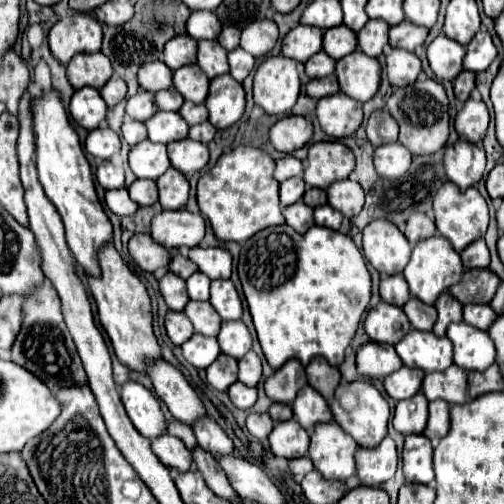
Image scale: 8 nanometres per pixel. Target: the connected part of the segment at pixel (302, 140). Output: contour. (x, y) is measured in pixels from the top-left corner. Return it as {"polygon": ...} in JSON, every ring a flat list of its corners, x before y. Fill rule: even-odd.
{"polygon":[[288,115,270,127,270,143,276,151,292,153,312,139,312,123,298,115]]}

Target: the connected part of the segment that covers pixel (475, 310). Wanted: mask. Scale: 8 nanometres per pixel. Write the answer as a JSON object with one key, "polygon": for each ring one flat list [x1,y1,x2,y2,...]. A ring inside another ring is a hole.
{"polygon":[[470,303,464,305,464,321,476,329,486,331,496,319,496,313,492,311,490,305,480,305,480,303]]}

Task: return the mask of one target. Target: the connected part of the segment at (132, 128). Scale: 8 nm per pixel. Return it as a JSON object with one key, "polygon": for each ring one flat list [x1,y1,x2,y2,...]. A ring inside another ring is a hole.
{"polygon":[[128,119,128,121,124,121,124,125,122,125,122,135,124,135,124,139,126,139,126,143,132,147,132,145,136,145,136,143,140,143,140,141,144,141,148,135,146,135,146,125,144,123,138,123,138,121,132,121,132,119]]}

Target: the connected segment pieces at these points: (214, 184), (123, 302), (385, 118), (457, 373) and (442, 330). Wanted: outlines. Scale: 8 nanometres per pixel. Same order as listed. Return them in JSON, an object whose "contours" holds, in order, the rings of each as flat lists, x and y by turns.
{"contours":[[[236,147,234,151,222,155,214,169,200,177,198,207,200,213,210,221,214,235,220,241,244,243,254,233,284,223,279,200,280,184,272,173,274,159,266,151,254,147]],[[106,243,98,251,98,263,100,263,100,277,86,275,90,293,98,307,98,319,108,333,112,347,116,351,116,357,120,363,128,365,134,371,144,373,146,359,158,359,160,357,160,345,152,331,152,309,150,309,150,297,146,293,144,283,124,265,122,257,114,249,114,243]],[[378,109,368,119,366,135,374,147,394,143,398,139,398,123,390,117,390,113,386,113,386,109]],[[458,365,448,367,446,371,436,371,436,373,426,373,422,381,422,391,428,401,434,399,444,399,450,405,454,403,464,403,466,401,466,371,460,369]],[[444,291,438,301,434,303,434,307,438,309,438,321,434,325,434,333,438,337,446,335,446,327,452,323,452,321,462,321,462,303,456,301,454,297,450,297,448,291]]]}

